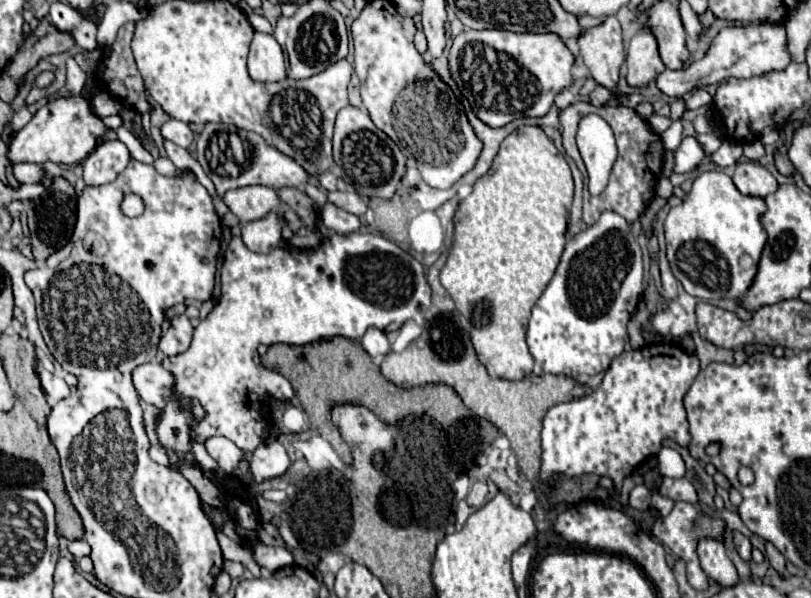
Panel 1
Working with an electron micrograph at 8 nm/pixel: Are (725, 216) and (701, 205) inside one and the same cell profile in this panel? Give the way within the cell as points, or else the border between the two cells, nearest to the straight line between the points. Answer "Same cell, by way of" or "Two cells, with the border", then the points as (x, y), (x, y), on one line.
Same cell, by way of (716, 208)

